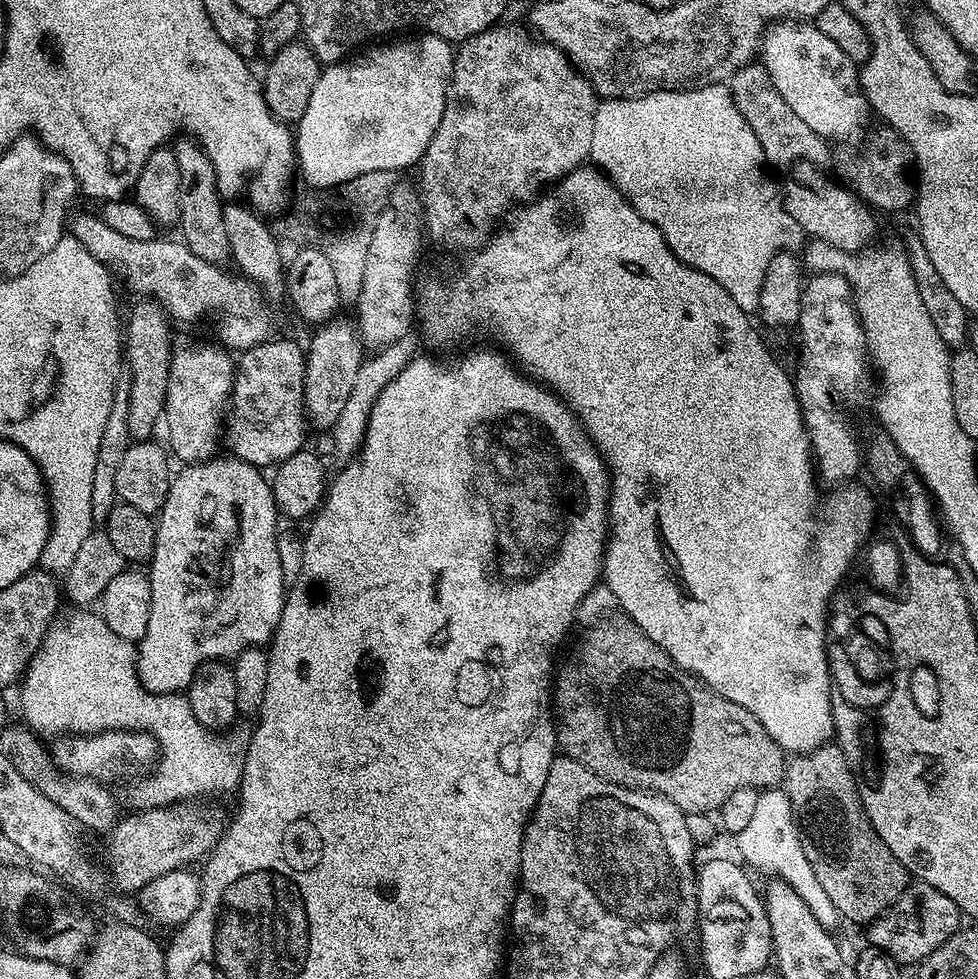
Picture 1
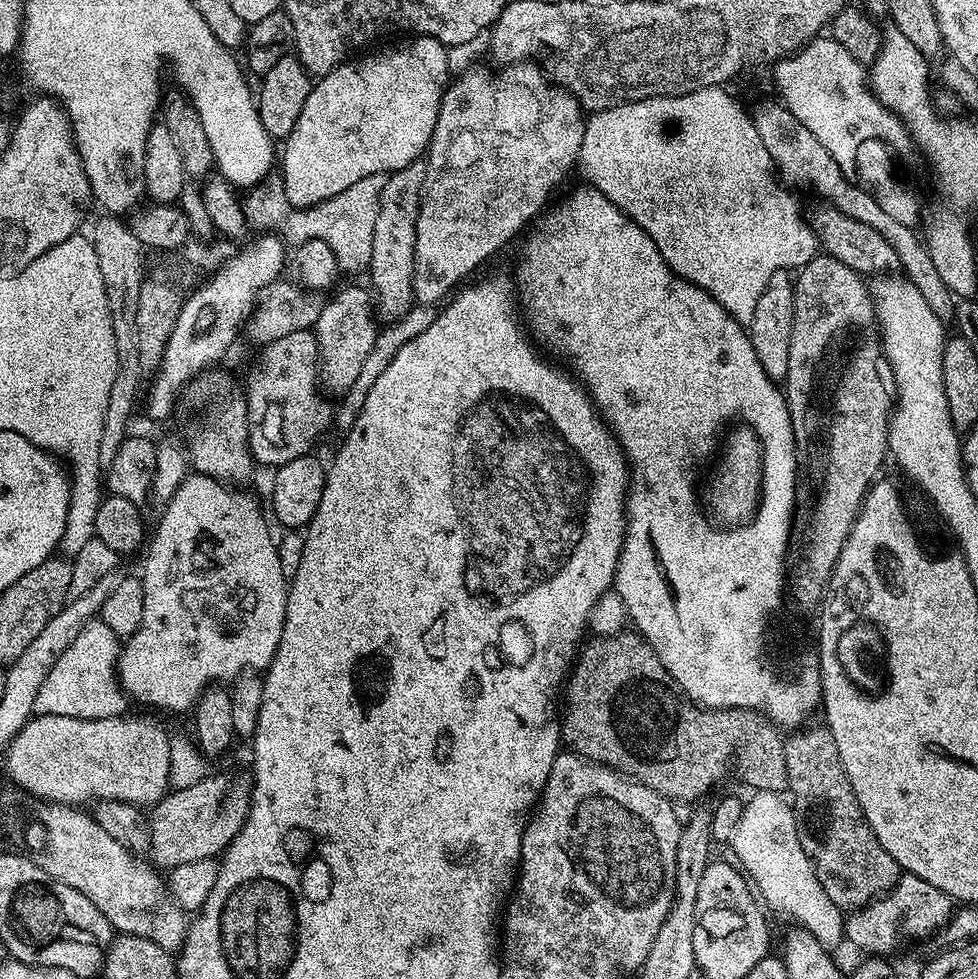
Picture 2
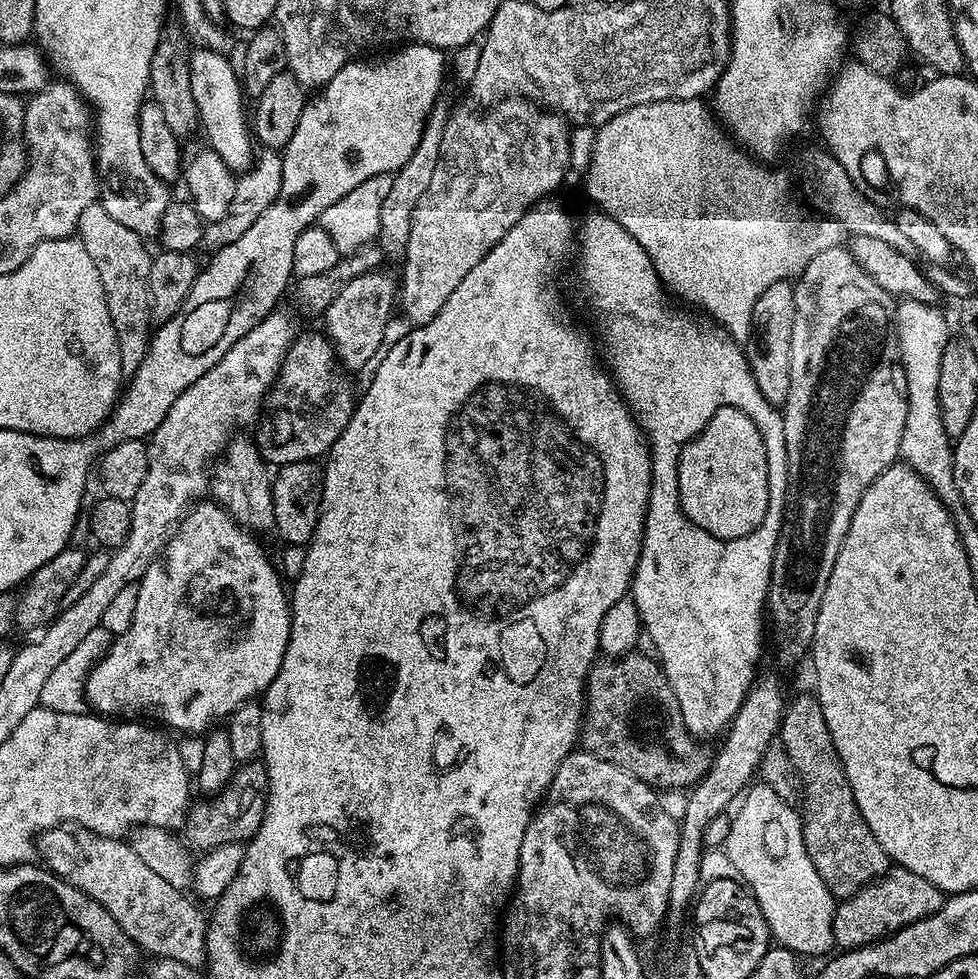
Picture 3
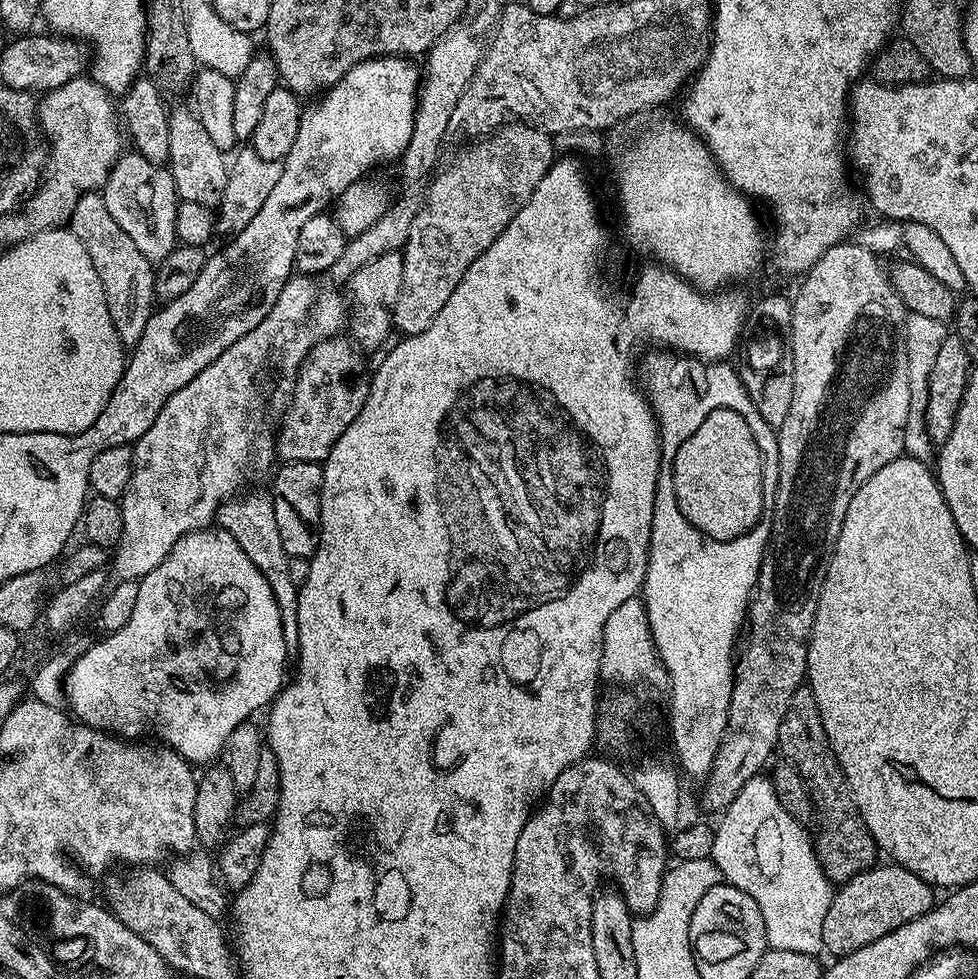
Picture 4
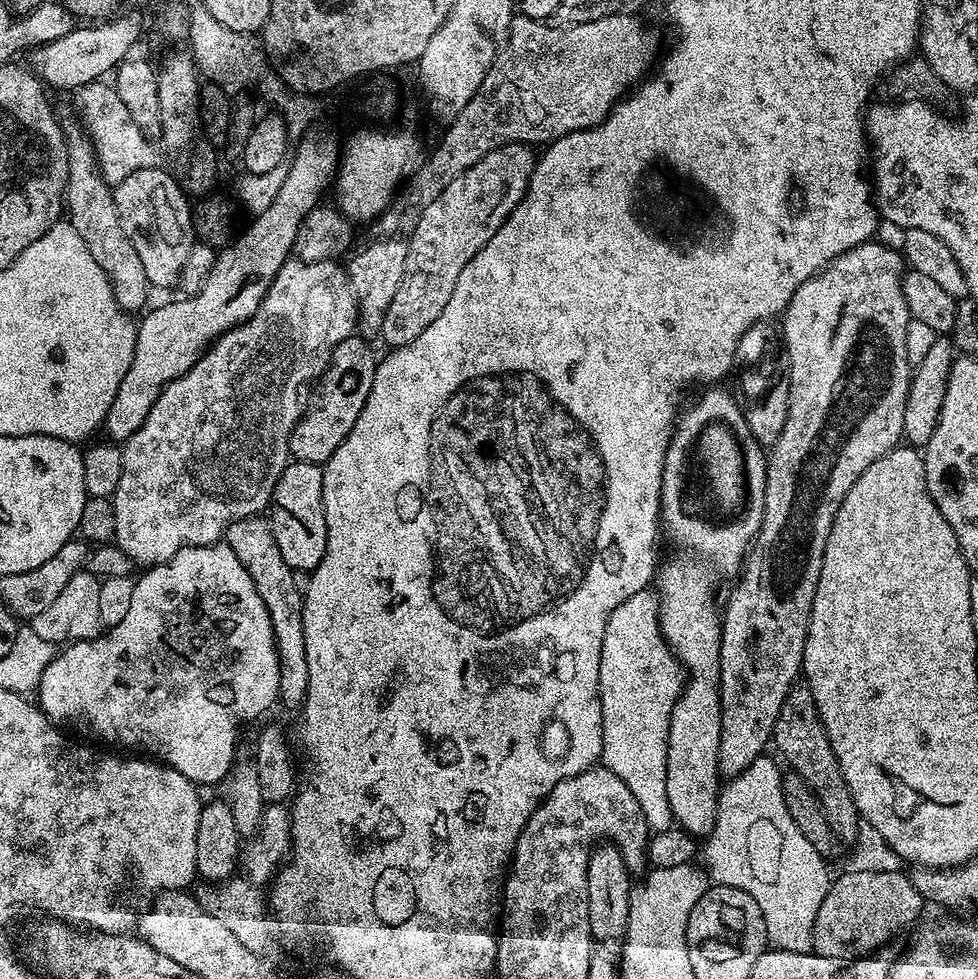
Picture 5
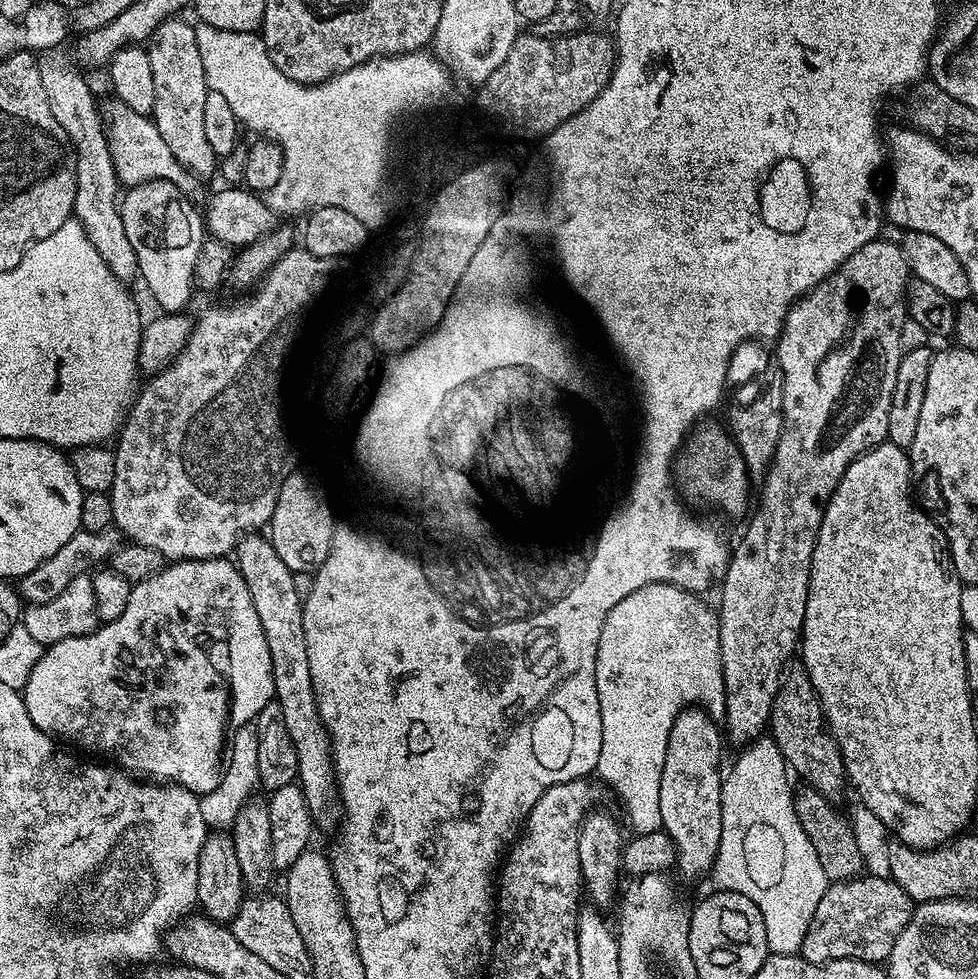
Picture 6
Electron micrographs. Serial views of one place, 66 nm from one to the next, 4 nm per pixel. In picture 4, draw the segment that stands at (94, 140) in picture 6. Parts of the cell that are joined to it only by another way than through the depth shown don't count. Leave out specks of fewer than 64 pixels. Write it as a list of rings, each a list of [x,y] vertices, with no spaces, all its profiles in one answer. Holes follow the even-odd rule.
[[[99,191],[86,193],[76,203],[70,227],[78,242],[86,246],[86,254],[90,254],[94,270],[98,270],[98,278],[106,294],[106,306],[110,306],[110,318],[114,322],[114,330],[118,330],[118,338],[125,349],[135,349],[158,300],[153,261],[148,260],[146,254],[142,254],[138,246],[134,246],[134,238],[130,238],[130,234],[126,234],[126,230],[122,230],[122,226],[114,222],[108,209],[108,201]]]

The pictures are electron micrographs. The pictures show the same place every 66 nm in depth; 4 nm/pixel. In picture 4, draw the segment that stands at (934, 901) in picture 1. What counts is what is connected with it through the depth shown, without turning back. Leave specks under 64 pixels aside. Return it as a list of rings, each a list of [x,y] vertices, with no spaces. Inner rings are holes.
[[[887,863],[867,868],[833,891],[830,910],[826,910],[826,918],[822,922],[825,953],[833,952],[831,955],[836,958],[850,954],[870,942],[878,942],[882,934],[890,934],[890,930],[898,930],[898,926],[932,909],[933,885],[900,864]]]

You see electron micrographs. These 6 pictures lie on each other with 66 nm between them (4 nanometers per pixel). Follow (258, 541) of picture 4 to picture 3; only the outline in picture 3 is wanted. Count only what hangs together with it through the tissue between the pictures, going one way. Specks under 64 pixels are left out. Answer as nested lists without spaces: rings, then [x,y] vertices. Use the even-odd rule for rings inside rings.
[[[233,435],[222,453],[222,458],[215,461],[214,471],[210,476],[210,492],[211,495],[216,495],[213,496],[215,503],[224,507],[243,528],[253,534],[268,531],[271,533],[276,523],[270,468],[260,455],[260,449],[256,447],[255,441],[244,436],[247,435]]]

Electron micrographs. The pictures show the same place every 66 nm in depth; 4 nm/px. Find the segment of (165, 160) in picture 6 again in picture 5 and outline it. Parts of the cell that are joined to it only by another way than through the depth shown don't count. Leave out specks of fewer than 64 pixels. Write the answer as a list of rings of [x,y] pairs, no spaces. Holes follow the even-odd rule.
[[[95,80],[75,89],[76,108],[80,111],[79,123],[83,125],[96,151],[96,160],[100,164],[100,174],[110,185],[117,185],[135,172],[143,172],[157,167],[161,163],[161,153],[149,137],[142,134],[142,130],[134,123],[134,118],[126,111],[122,98],[118,98],[115,87],[104,80]]]

